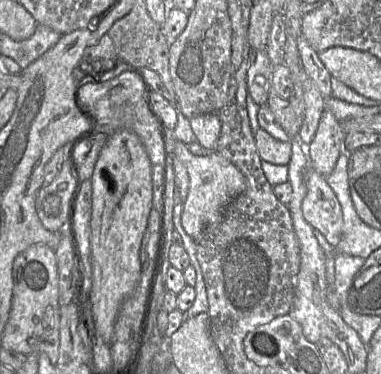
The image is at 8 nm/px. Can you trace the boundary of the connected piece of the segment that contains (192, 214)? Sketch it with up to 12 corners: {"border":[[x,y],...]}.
{"border":[[162,121],[166,153],[187,169],[181,223],[193,240],[245,190],[219,153],[193,155]]}

